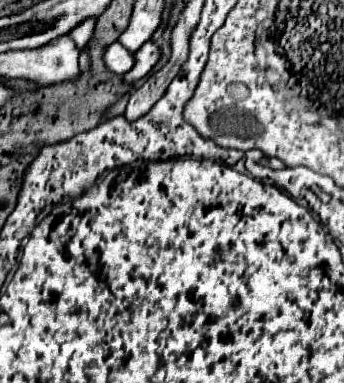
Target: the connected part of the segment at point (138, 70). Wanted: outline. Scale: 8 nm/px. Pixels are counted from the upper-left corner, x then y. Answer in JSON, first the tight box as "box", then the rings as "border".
{"box":[122,42,160,82],"border":[[[146,42],[142,48],[138,48],[134,52],[134,66],[126,74],[122,74],[122,80],[136,82],[136,80],[144,78],[152,70],[152,66],[158,62],[158,56],[160,56],[158,46],[152,42]]]}

